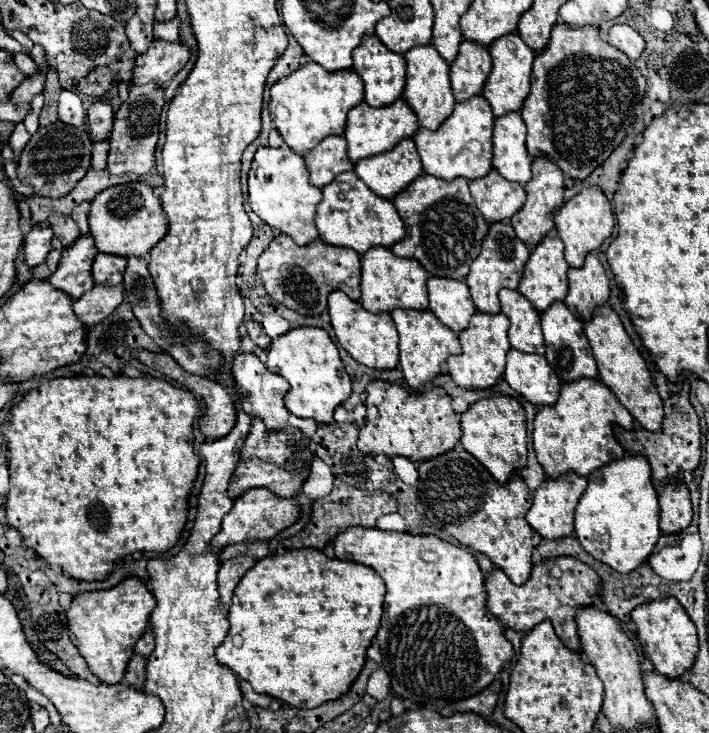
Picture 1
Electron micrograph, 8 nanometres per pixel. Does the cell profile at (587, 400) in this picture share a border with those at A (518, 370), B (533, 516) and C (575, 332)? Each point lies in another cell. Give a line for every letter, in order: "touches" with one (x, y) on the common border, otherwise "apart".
A: touches (555, 403)
B: touches (567, 474)
C: touches (579, 379)

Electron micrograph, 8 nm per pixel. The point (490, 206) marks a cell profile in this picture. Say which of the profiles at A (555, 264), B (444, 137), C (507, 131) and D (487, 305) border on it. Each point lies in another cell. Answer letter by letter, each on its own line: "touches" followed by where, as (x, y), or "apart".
A: apart
B: touches (480, 178)
C: touches (506, 179)
D: touches (500, 222)

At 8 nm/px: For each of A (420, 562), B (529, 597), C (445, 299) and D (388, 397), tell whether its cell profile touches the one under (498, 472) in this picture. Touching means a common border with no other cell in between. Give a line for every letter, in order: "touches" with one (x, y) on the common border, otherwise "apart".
A: apart
B: apart
C: apart
D: touches (460, 427)

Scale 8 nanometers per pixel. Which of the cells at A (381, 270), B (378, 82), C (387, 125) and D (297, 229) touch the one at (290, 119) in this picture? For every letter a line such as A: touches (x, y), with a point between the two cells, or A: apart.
A: apart
B: touches (362, 82)
C: touches (347, 115)
D: touches (293, 152)

